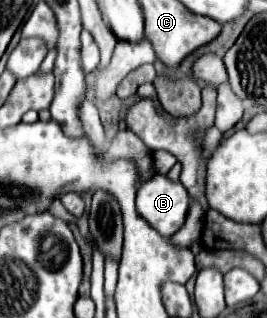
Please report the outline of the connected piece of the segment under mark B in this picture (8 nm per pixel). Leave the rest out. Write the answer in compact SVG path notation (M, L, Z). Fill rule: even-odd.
M162 174L142 182L136 192L136 210L162 236L172 236L186 220L190 196L180 182L172 182Z

